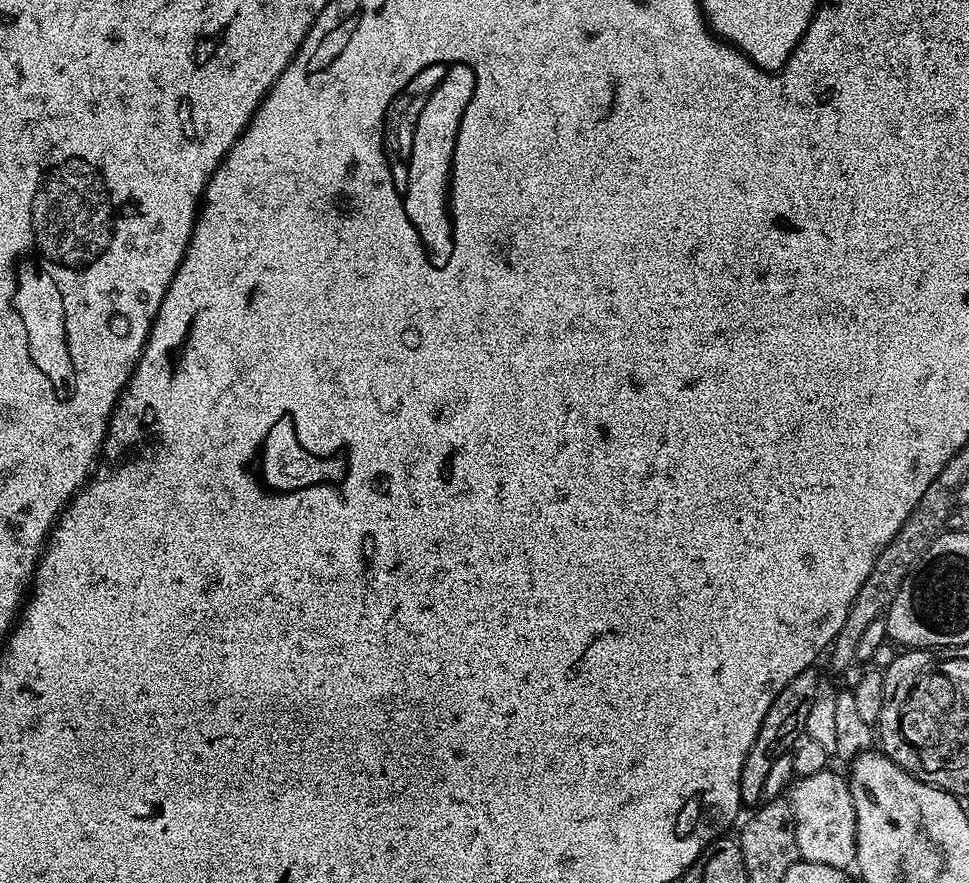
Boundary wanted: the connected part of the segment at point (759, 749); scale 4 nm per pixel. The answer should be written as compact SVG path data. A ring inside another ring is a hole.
M815 667L802 670L798 678L790 678L786 686L782 686L782 694L770 702L770 710L758 730L758 738L754 738L754 746L750 746L750 754L746 754L746 762L742 762L742 778L740 779L740 803L741 805L756 806L765 799L763 786L773 763L778 757L789 751L790 745L801 735L806 714L810 706L814 706L814 698L819 690L822 677L816 673Z

